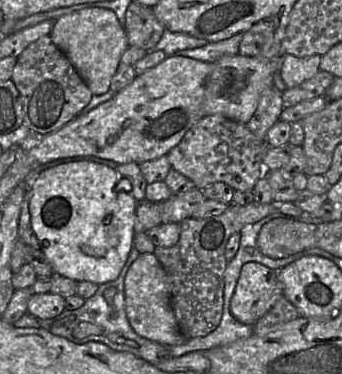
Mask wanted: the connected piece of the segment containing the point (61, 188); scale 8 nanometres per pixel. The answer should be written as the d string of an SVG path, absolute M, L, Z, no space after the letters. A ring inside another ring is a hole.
M72 161L46 169L36 174L31 170L27 182L32 179L30 198L31 225L48 261L55 273L76 280L98 285L115 281L133 248L138 201L131 192L116 191L118 171L106 165L91 161ZM115 227L119 232L119 243L111 246L108 230Z

